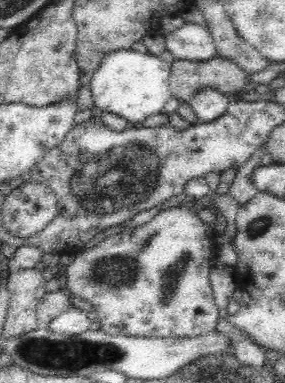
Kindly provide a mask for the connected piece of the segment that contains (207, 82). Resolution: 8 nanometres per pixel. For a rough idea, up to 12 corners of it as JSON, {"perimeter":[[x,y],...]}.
{"perimeter":[[220,55],[175,60],[170,91],[181,103],[212,88],[234,97],[249,75]]}

